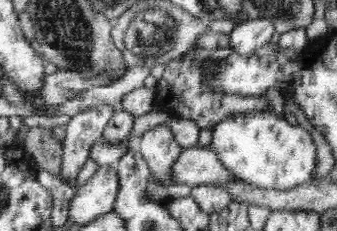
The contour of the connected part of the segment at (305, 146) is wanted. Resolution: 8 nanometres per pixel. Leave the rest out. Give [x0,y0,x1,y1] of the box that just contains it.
[211,111,317,190]

